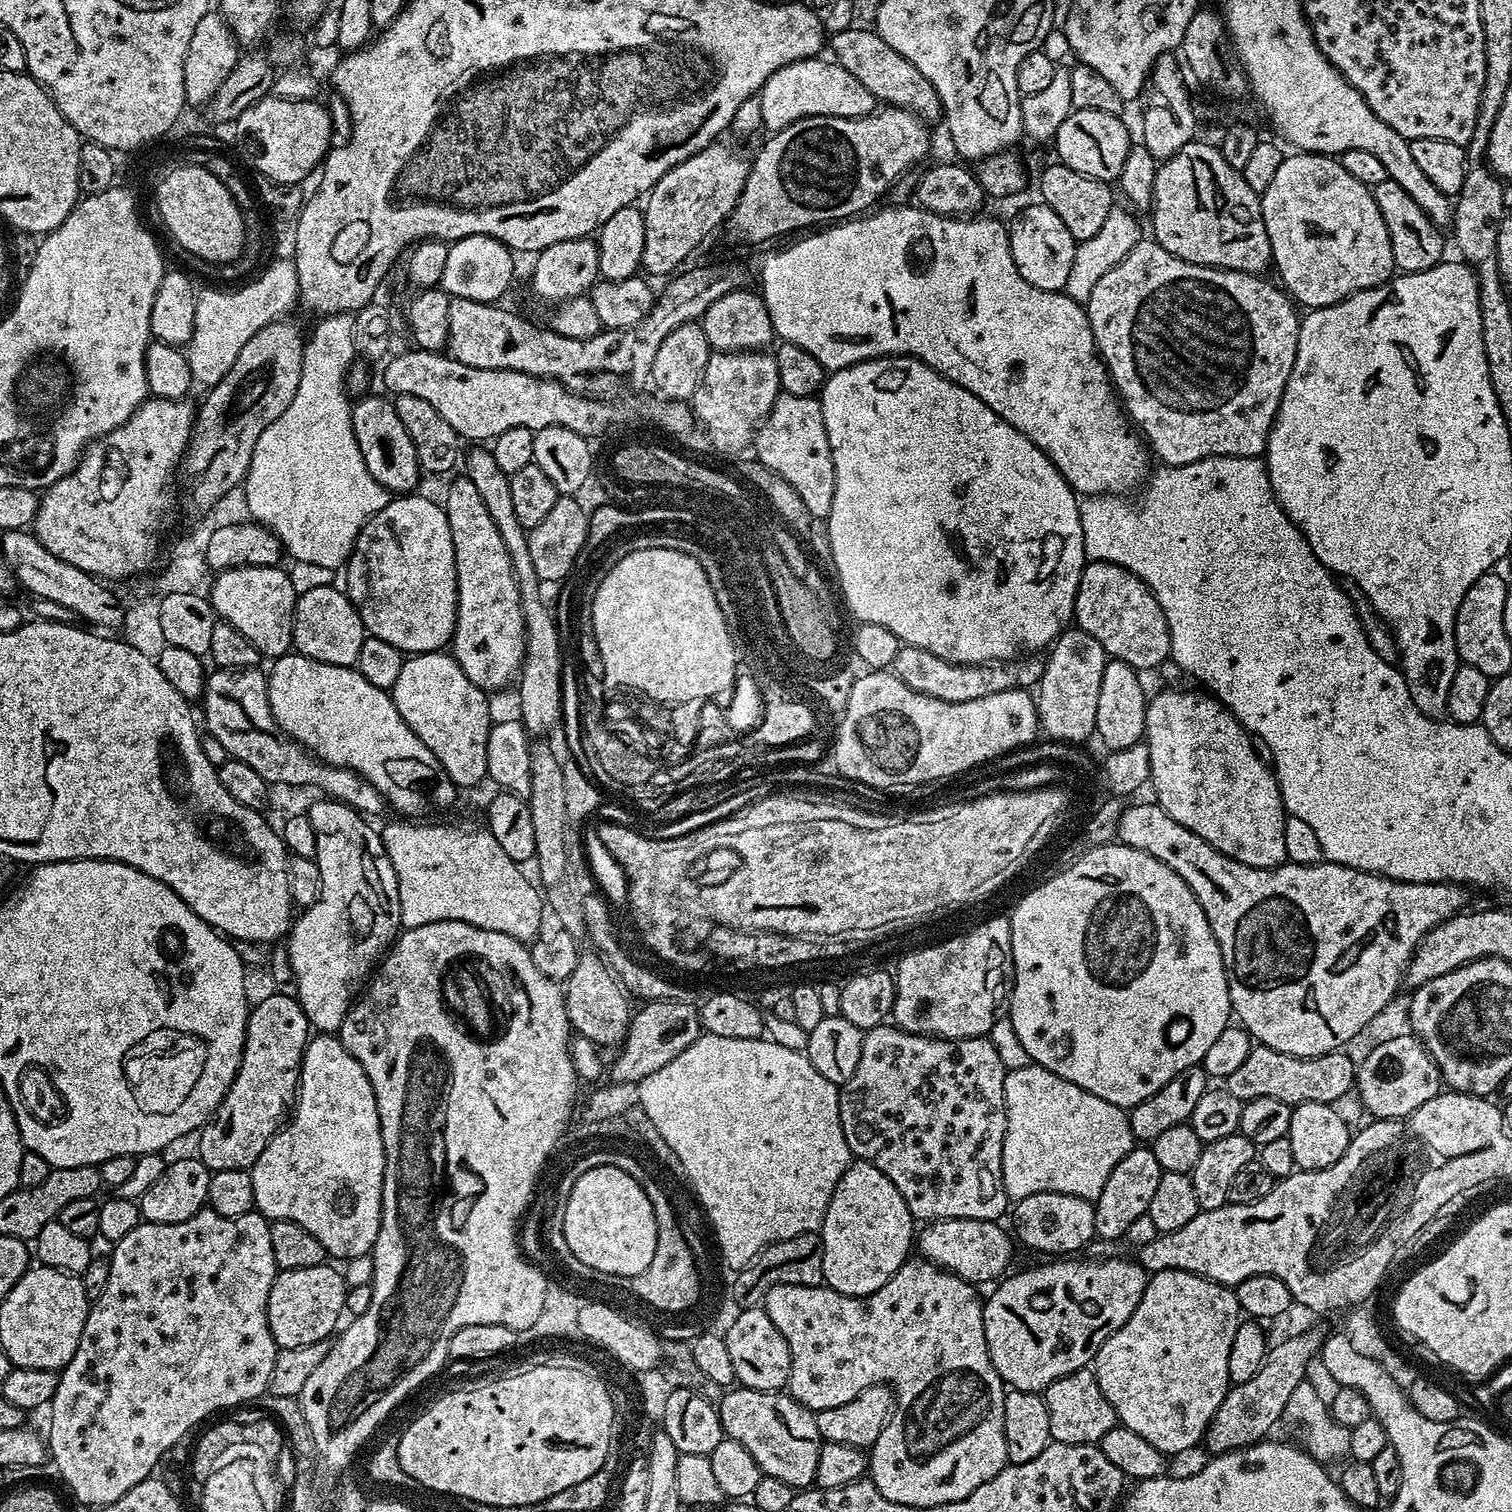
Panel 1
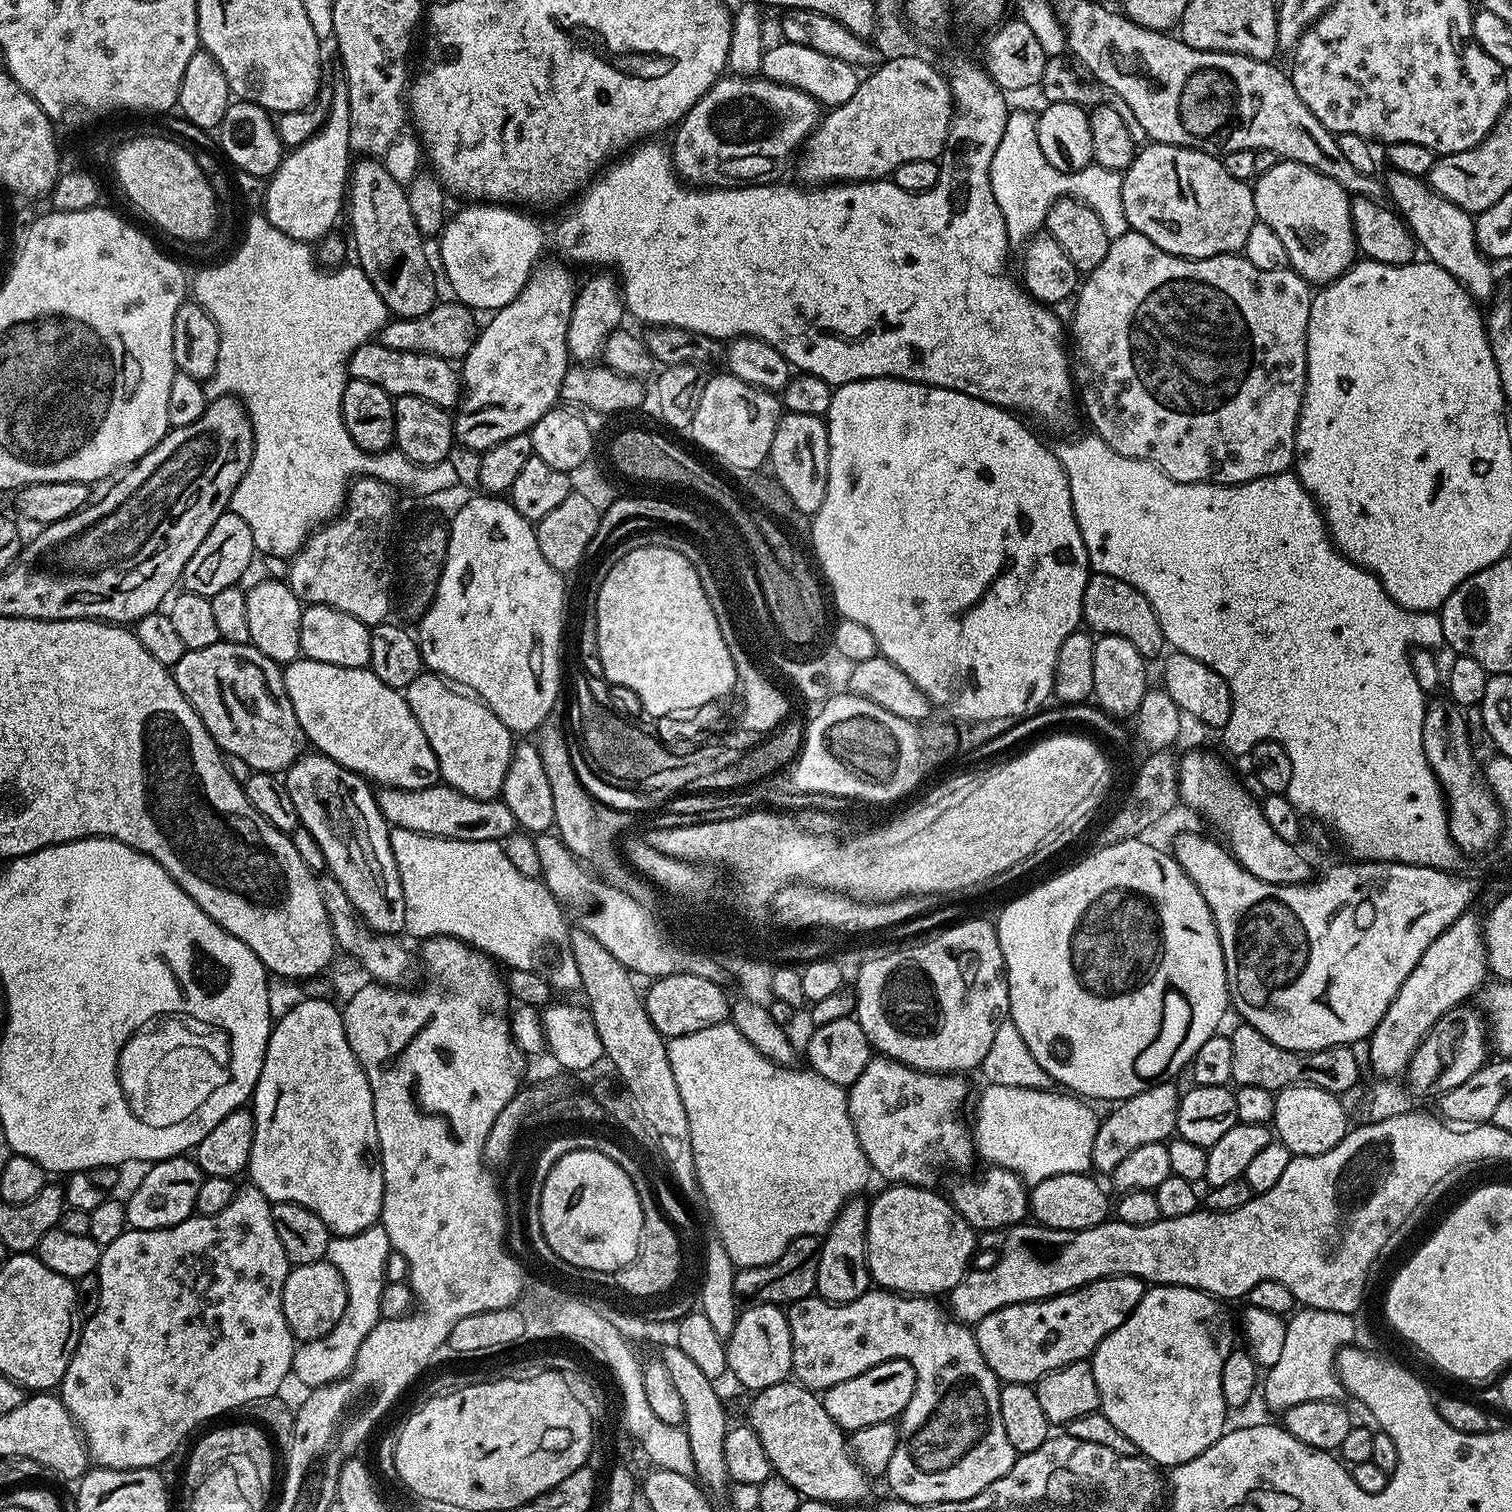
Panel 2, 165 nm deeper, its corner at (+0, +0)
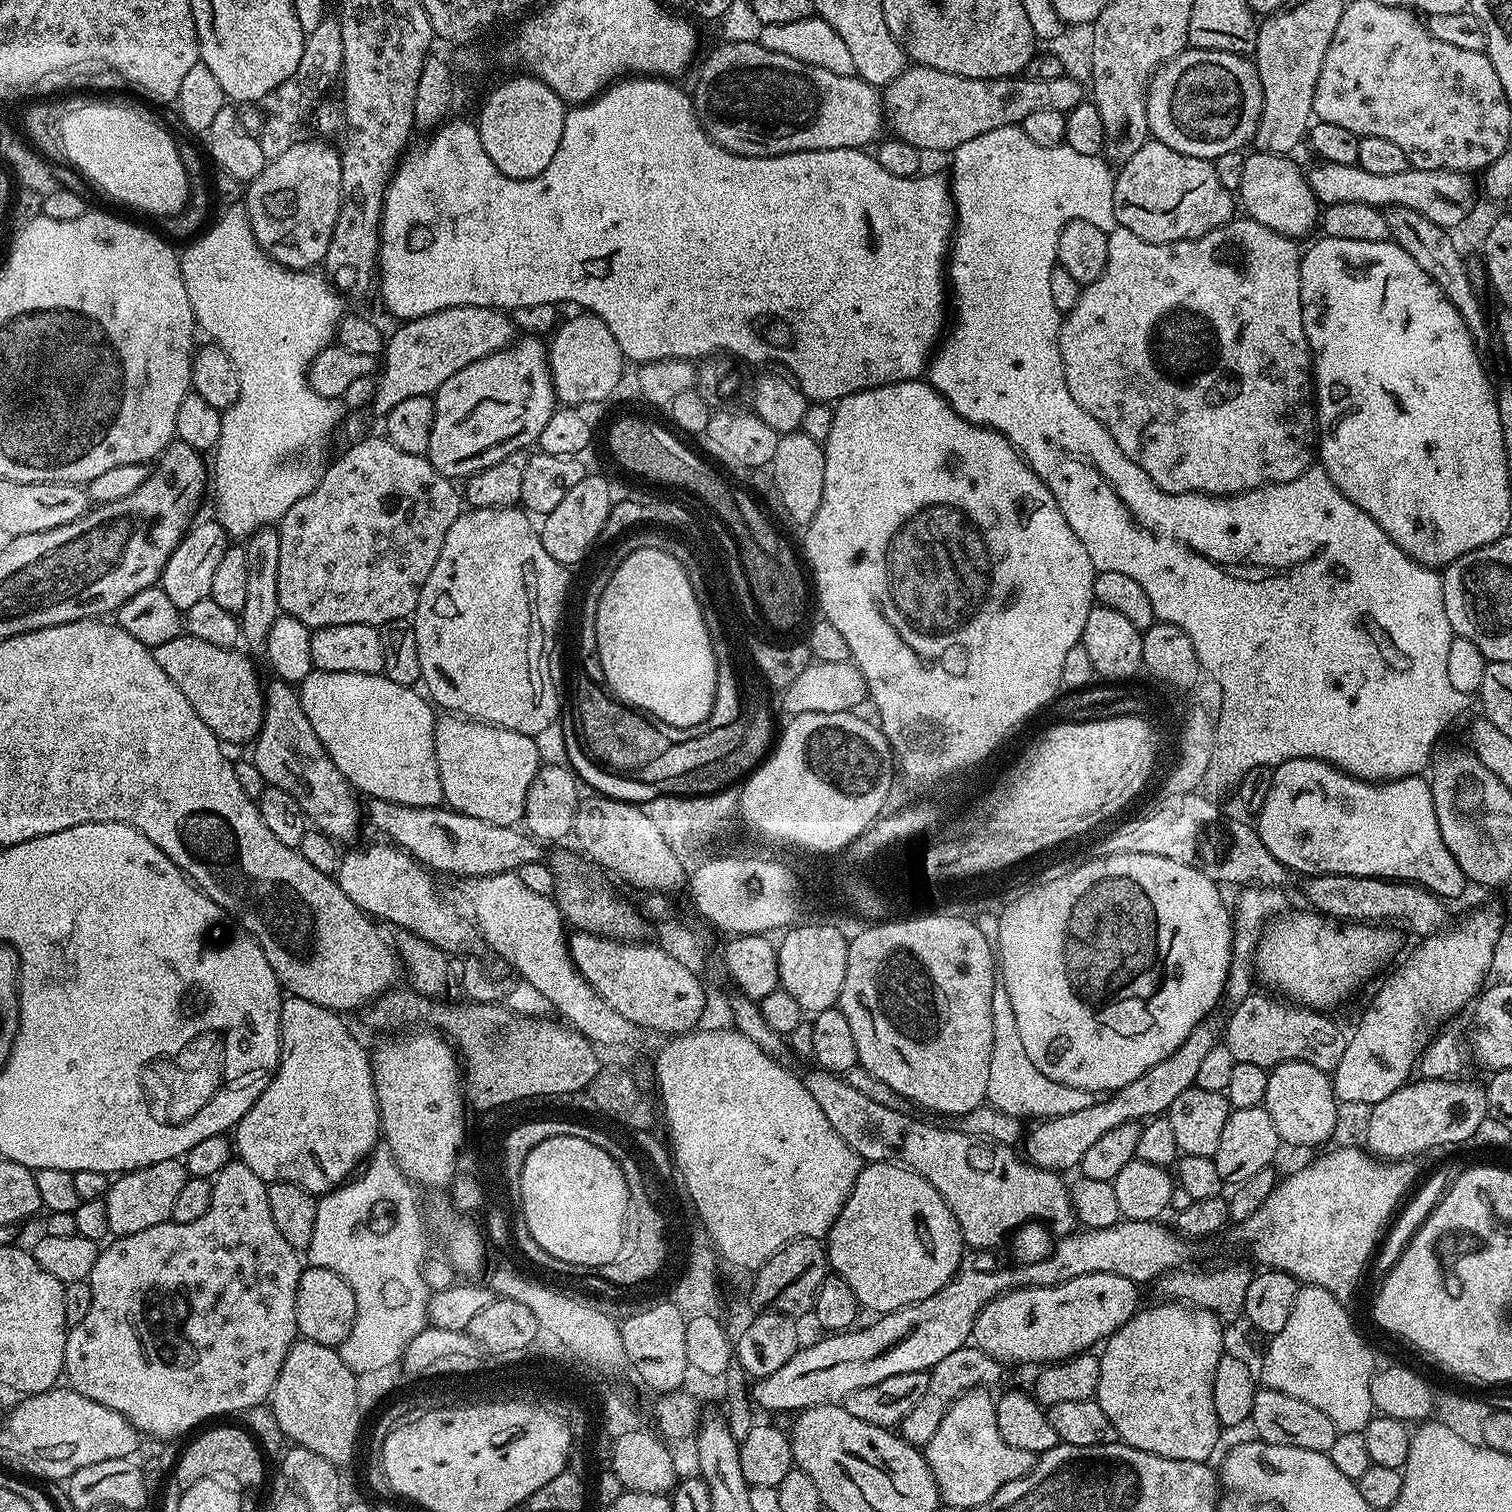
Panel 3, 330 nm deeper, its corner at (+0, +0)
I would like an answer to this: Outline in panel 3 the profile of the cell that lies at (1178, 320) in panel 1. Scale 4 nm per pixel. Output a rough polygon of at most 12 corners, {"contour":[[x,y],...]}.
{"contour":[[1119,226],[1066,386],[1161,491],[1314,464],[1291,236]]}

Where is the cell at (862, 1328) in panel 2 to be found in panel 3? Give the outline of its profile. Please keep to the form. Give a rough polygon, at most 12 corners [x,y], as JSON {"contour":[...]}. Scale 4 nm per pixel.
{"contour":[[972,1388],[922,1451],[945,1505],[971,1510],[1037,1457]]}

